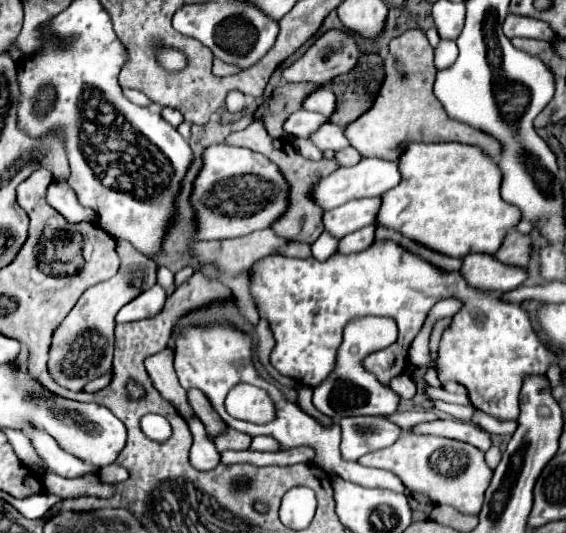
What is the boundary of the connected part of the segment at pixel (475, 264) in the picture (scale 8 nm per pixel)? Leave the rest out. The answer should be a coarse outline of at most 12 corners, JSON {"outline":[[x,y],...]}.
{"outline":[[491,255],[463,257],[461,275],[473,289],[505,293],[525,271]]}

